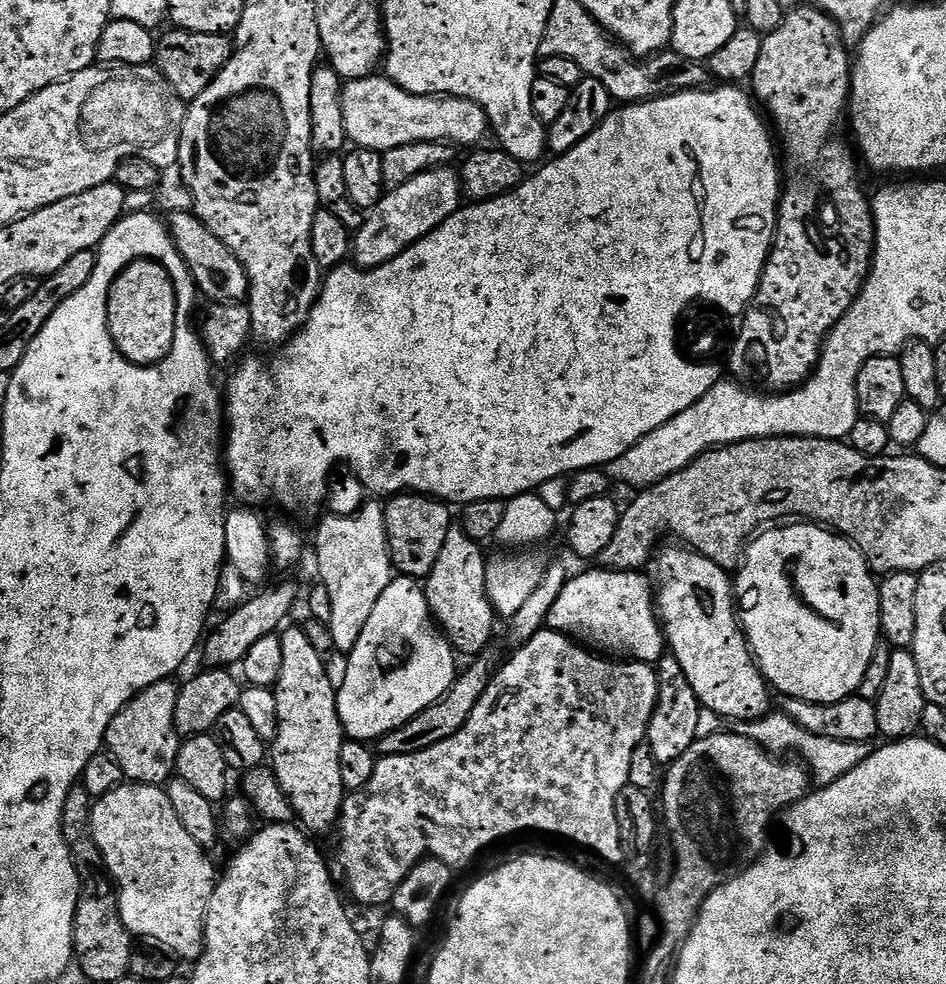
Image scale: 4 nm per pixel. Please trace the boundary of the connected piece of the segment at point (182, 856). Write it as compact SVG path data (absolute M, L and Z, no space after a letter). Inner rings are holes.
M125 782L122 786L118 786L118 790L99 797L92 806L92 837L96 843L95 851L104 855L104 864L108 867L106 869L107 875L111 877L115 887L118 889L118 903L122 922L127 926L133 937L147 938L149 941L160 944L181 961L189 960L189 962L195 962L199 960L204 952L204 916L208 912L208 903L216 889L218 868L216 872L215 866L208 861L209 853L200 848L198 842L186 832L185 826L182 826L182 822L178 820L178 814L175 813L174 806L171 805L167 791L163 787L154 784Z

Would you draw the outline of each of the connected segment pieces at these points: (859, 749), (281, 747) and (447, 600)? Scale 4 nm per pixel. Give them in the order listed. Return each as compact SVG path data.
M770 712L760 720L735 721L730 730L758 742L762 748L773 754L792 754L788 752L797 750L802 756L800 758L810 767L811 777L817 785L833 784L838 778L844 777L850 770L864 762L872 751L869 743L840 742L838 739L826 738L805 728L797 719L795 721L782 712L775 712Z
M303 627L287 628L279 633L282 674L278 674L274 691L280 721L276 739L270 744L270 767L290 802L295 819L309 833L317 834L331 828L333 831L340 823L346 795L340 755L346 737L336 705L338 688L328 677L325 657L314 650L314 642Z
M454 526L446 536L446 546L442 546L442 554L438 562L434 562L434 570L426 578L424 593L433 617L448 637L457 653L465 652L468 658L476 658L492 640L492 631L496 628L498 617L486 590L486 574L489 561L484 560L484 552L479 543L471 540L464 533L463 527Z

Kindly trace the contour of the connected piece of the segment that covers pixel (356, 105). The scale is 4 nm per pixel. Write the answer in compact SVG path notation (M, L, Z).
M384 74L347 81L340 89L340 101L349 141L357 148L369 148L381 154L414 142L476 144L490 132L488 115L478 102L457 96L410 94Z

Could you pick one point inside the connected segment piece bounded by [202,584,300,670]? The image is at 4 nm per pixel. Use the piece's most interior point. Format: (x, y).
(229, 643)

